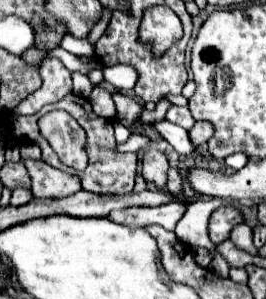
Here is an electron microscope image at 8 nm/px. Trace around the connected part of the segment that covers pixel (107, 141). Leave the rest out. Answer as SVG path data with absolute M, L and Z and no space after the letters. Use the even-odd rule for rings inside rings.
M66 95L62 101L56 101L48 107L44 107L44 111L52 111L52 109L64 109L68 111L78 123L80 127L86 131L86 143L88 143L88 167L84 171L78 171L78 177L82 181L82 189L90 191L90 193L130 193L134 187L134 177L136 177L136 153L116 153L116 141L114 141L114 129L112 123L108 119L102 119L98 115L94 115L88 99L80 97L80 95Z

